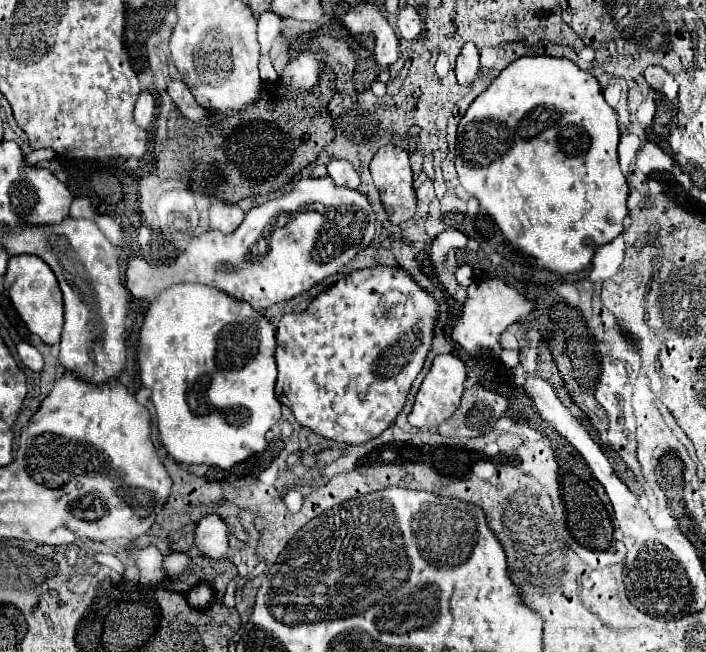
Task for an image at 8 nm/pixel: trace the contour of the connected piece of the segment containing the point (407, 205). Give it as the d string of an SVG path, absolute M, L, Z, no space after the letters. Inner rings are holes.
M396 146L380 148L370 162L370 172L386 208L388 220L392 224L410 220L416 212L416 190L412 186L414 178L408 152Z

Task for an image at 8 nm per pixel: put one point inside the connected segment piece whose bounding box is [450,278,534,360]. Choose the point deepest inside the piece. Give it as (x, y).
(490, 307)

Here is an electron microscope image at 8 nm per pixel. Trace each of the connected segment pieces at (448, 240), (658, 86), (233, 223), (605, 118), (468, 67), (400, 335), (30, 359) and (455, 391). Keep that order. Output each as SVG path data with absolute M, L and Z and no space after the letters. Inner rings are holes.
M446 230L446 232L438 234L430 244L430 260L432 260L434 268L446 266L448 252L452 248L464 248L466 242L468 242L468 238L458 230Z
M648 66L644 70L644 78L646 82L650 84L652 90L664 94L668 100L676 100L678 96L678 84L674 78L670 78L670 74L664 70L664 68L658 68L658 66Z
M212 198L210 206L210 230L220 230L224 234L234 232L244 220L244 212L238 204L228 204L218 198Z
M524 56L506 66L500 76L470 104L466 114L462 116L458 124L458 142L456 142L456 172L462 188L474 196L480 206L492 216L492 220L498 224L502 230L504 238L524 254L536 258L542 262L542 266L554 274L566 276L566 274L578 274L584 268L590 266L592 256L596 248L604 246L606 242L612 242L620 232L622 232L622 222L628 216L626 208L626 198L628 198L628 182L618 166L618 122L616 122L616 112L604 102L602 90L598 80L580 70L574 62L566 58L550 58L550 56ZM556 202L560 202L560 226L556 226Z
M466 42L456 60L458 84L472 84L476 74L478 74L478 50L474 42Z
M402 268L356 270L324 290L302 314L286 314L276 330L276 398L312 432L338 444L364 444L394 424L410 384L424 366L438 316L436 298L424 292Z
M20 342L20 344L16 346L16 350L18 350L20 360L22 360L30 370L34 370L34 372L40 372L40 370L42 370L44 360L42 360L42 354L40 354L34 346L30 346L28 342Z
M452 354L436 356L430 372L426 374L426 378L416 394L412 412L408 414L408 422L420 430L432 430L432 428L440 426L460 406L460 396L464 392L464 380L466 380L466 370L464 370L464 364L460 358L456 358Z

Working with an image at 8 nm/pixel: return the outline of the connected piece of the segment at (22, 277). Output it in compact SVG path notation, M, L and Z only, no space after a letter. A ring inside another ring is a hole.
M18 255L9 259L6 274L4 276L4 288L18 310L20 318L26 322L28 330L32 334L38 334L42 342L46 344L56 344L60 342L60 332L62 332L62 292L58 286L58 280L50 266L34 255Z

